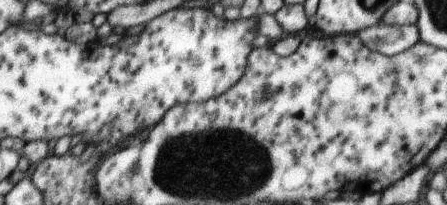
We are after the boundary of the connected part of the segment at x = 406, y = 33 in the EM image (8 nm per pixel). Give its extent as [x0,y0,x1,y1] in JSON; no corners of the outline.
[355,24,419,56]

